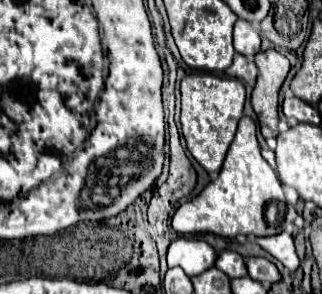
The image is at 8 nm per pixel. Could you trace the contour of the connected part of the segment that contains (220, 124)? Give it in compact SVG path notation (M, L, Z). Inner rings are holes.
M191 73L181 79L181 129L187 149L207 173L219 173L225 153L243 117L245 87L241 81L213 73Z

